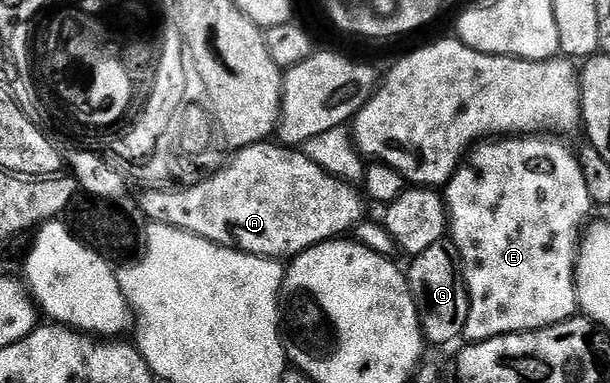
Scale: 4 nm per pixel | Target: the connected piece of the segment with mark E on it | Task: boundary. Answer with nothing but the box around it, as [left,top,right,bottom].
[445,136,593,343]

